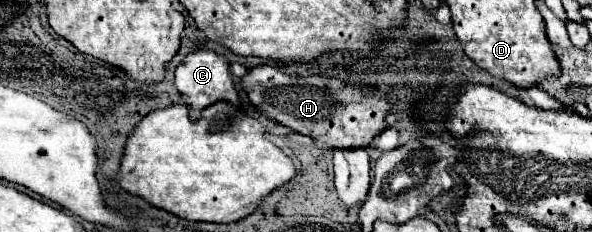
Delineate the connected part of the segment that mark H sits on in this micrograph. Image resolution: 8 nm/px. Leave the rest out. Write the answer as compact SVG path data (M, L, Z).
M270 66L248 70L240 86L256 112L298 134L320 140L330 148L358 148L370 144L386 128L386 116L394 106L392 100L382 96L364 98L358 88L340 84L340 80L330 76L312 76L304 78L302 84L284 84L284 72Z

